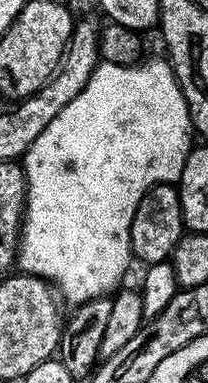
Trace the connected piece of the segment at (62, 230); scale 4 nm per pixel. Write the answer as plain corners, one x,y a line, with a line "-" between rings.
165,58
150,59
147,61
139,61
134,66
125,67
124,65
108,64
99,62
98,68
92,73
92,77
88,81
88,85
84,85
84,89
80,89
80,93
76,93
76,97
72,101
68,101
68,105
64,105
64,109
60,109
60,113
56,113
56,117
52,117
52,121
48,124
48,129
44,129
44,133
40,133
40,137
36,137
36,141
32,141
32,145
26,150
24,156
24,170
26,172
26,213
22,220
22,234
18,244
17,266
21,268
27,275
37,275
40,279
45,279
47,283
56,288
57,294
61,296
67,304
81,305
89,301
89,299
100,299
109,296
111,292
119,286
118,282
126,275
126,270
132,264
132,256
130,254
130,226
132,225
132,217
136,213
136,205
140,205
140,197
144,197
144,193
148,193
150,187
155,187
158,183
173,183
177,184
178,178
182,176
184,169
184,161
190,155
192,150
191,136
192,128
190,126
190,114
188,113
188,105
184,101
184,93
180,89
180,85
176,81
174,71
170,67
169,62

